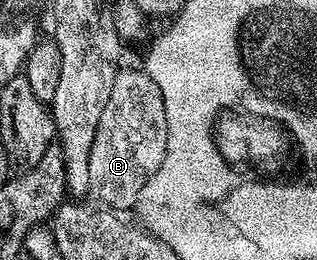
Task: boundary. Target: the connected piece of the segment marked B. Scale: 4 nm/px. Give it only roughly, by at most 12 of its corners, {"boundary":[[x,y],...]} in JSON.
{"boundary":[[117,69],[90,148],[91,193],[128,212],[166,156],[166,108]]}

